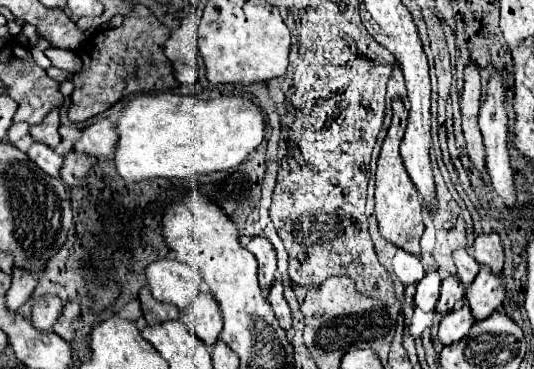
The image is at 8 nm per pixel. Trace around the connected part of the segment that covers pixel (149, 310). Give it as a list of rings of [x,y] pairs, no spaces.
[[[147,286],[139,290],[139,300],[141,300],[141,310],[147,320],[147,324],[159,324],[165,320],[175,320],[177,318],[177,308],[173,304],[163,304],[147,292]]]

